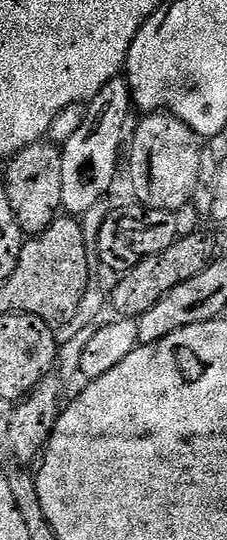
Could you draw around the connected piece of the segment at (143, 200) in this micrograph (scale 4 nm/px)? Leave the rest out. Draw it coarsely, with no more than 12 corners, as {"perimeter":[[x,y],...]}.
{"perimeter":[[149,112],[133,134],[138,203],[179,211],[202,185],[202,139]]}

